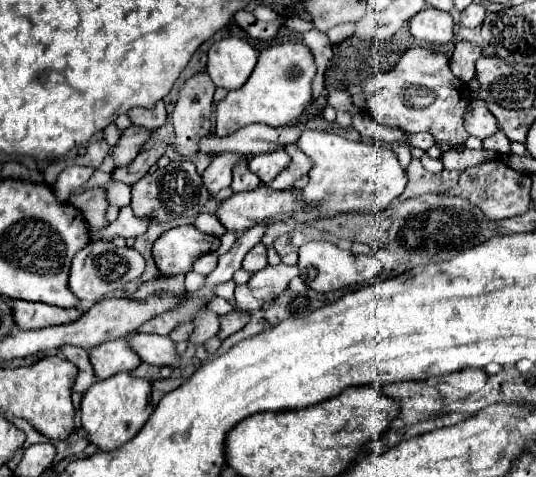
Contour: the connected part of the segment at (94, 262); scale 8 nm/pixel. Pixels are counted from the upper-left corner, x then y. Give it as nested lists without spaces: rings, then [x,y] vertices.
[[[105,241],[87,243],[73,257],[73,263],[69,269],[69,289],[73,291],[73,295],[77,295],[79,301],[93,305],[99,299],[103,299],[107,293],[121,289],[125,283],[137,279],[143,273],[143,269],[145,269],[145,259],[131,247],[119,249],[113,243],[105,243]]]

